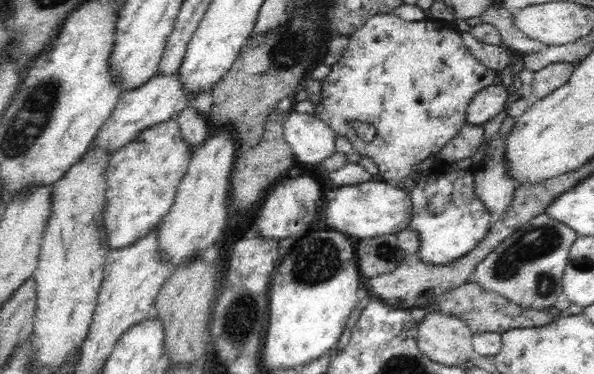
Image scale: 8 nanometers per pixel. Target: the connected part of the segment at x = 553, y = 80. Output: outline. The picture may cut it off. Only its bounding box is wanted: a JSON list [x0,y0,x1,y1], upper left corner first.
[531,62,575,100]

